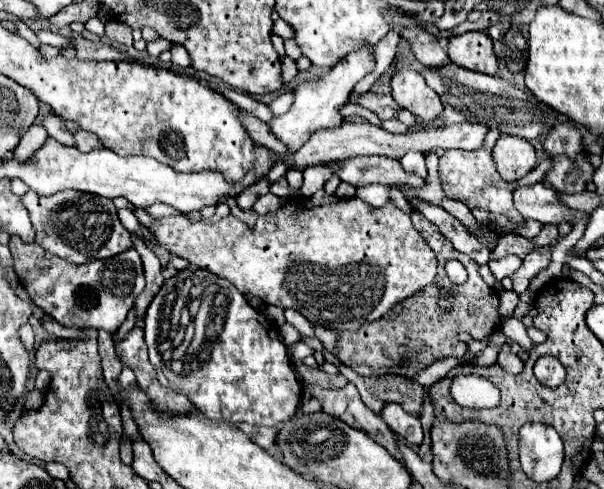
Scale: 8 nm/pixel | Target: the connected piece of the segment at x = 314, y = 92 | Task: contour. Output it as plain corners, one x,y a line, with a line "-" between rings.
364,45
362,49
348,53
340,63
336,63
332,69
328,69
326,73
322,73
316,79
310,79
302,85
298,85
294,89
294,103
290,107
290,111
286,115
274,117
274,121
270,123
272,133
286,143
288,151
296,151
302,143
306,143
308,135
312,135
312,131
318,131
322,127
338,127
342,125
342,115
340,115
340,107
346,105
350,91
354,89
354,85
374,69
374,55
372,55
374,47
372,45

